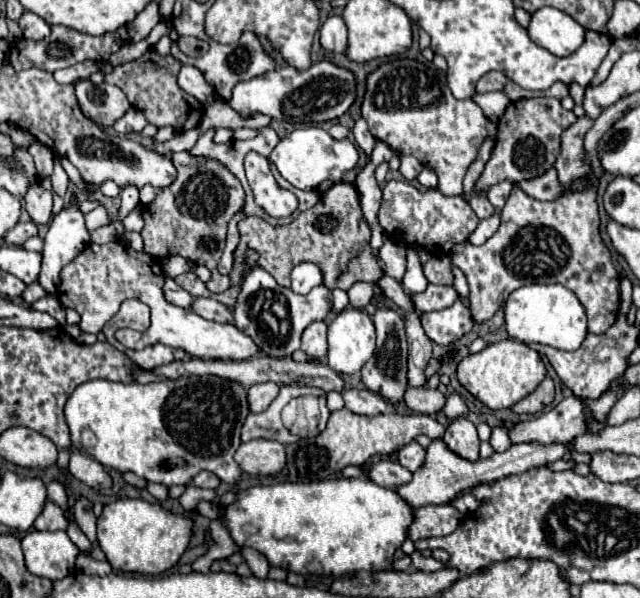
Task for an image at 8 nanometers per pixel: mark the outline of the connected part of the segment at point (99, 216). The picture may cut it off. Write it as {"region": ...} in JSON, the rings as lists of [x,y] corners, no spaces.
{"region":[[[97,207],[97,209],[93,209],[91,213],[87,213],[87,215],[85,215],[85,221],[87,221],[87,229],[89,229],[89,231],[93,231],[93,229],[97,229],[97,227],[103,227],[103,225],[109,225],[109,223],[111,223],[111,219],[107,217],[105,207]]]}

